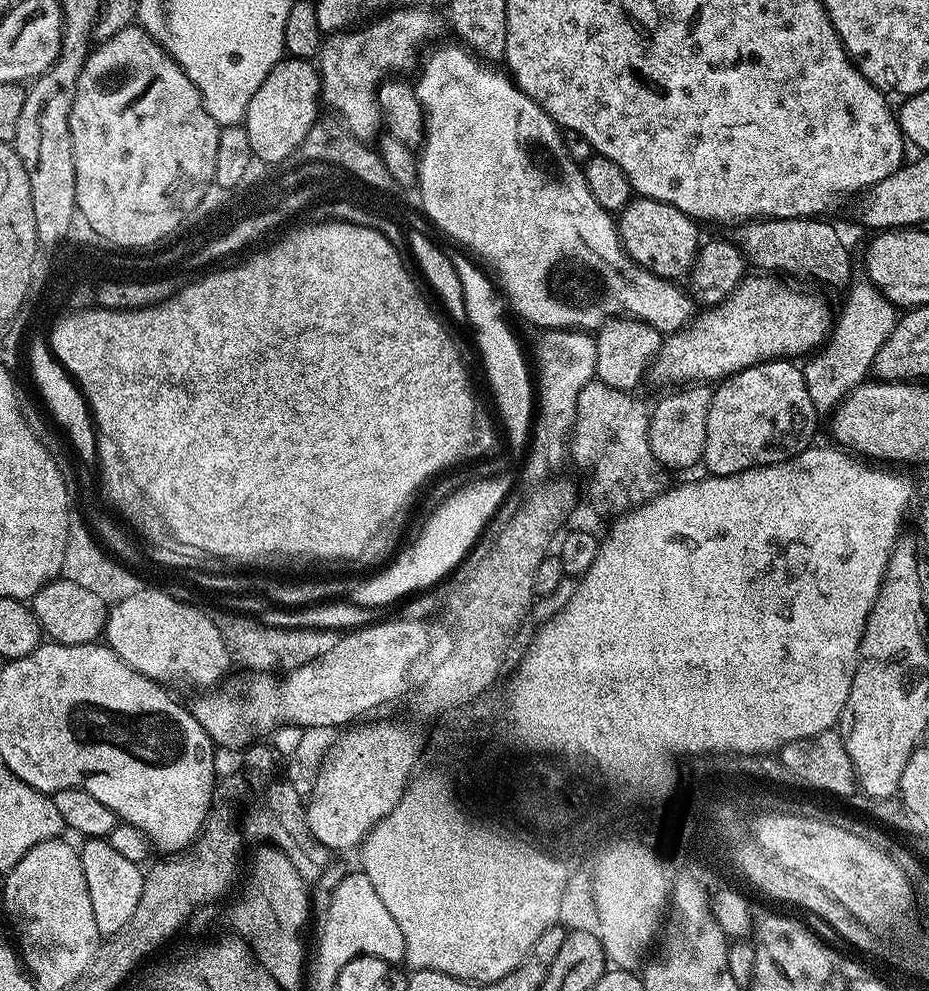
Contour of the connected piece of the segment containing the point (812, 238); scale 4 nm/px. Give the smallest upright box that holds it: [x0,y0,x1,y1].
[734,218,853,285]

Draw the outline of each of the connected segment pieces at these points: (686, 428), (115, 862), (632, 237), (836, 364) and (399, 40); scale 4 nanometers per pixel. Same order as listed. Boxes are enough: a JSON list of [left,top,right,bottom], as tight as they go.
[[648,382,713,469],[79,838,145,938],[618,198,702,282],[803,278,898,414],[318,8,440,142]]

